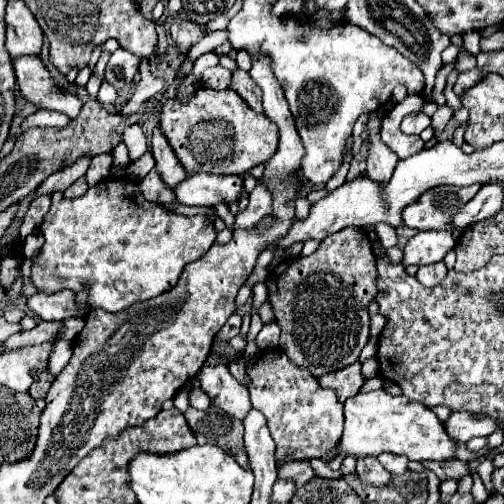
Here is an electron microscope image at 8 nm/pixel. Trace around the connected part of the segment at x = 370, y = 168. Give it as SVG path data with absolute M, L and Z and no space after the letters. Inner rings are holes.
M368 112L368 122L366 122L366 130L368 130L368 138L366 138L366 142L368 142L366 176L376 180L376 182L388 182L398 158L382 142L380 126L382 126L382 118L378 116L378 112Z

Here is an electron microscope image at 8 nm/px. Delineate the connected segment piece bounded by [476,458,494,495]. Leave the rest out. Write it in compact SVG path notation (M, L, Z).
M486 458L476 469L476 472L481 477L490 495L492 494L491 476L493 471L494 471L493 460L490 458L489 459Z

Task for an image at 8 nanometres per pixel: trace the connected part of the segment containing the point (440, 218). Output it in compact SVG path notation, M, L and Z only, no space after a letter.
M440 186L436 190L428 190L420 202L406 206L402 212L402 220L406 226L416 230L454 230L452 218L454 214L480 190L480 186Z

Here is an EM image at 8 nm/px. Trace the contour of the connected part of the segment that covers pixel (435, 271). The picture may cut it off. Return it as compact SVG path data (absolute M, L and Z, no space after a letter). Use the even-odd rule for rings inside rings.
M436 262L436 264L420 266L416 278L418 278L424 286L438 286L446 274L448 274L446 264L444 264L444 262Z

